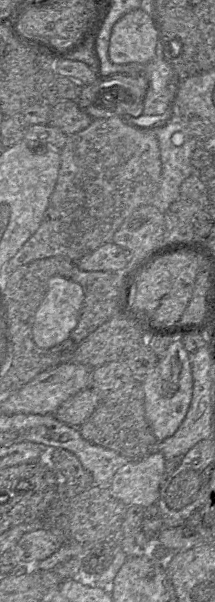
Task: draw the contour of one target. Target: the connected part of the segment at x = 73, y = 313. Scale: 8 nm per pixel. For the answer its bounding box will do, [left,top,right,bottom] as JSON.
[33,276,83,349]

